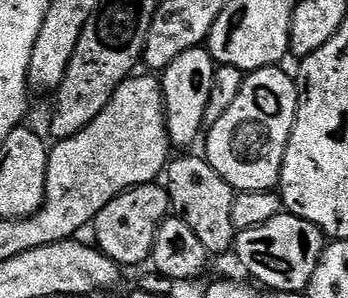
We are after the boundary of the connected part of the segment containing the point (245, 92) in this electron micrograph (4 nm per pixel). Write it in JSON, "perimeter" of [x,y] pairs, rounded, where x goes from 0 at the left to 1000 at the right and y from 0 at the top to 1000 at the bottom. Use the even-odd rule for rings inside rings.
{"perimeter":[[[793,221],[718,245],[701,265],[693,315],[681,315],[670,356],[658,356],[658,369],[647,369],[647,383],[603,419],[592,446],[592,537],[678,644],[773,644],[802,614],[819,503],[848,419],[848,372],[859,362],[862,312],[851,272],[836,272],[813,235]]]}

